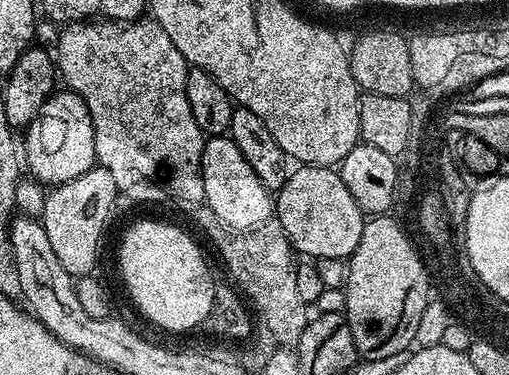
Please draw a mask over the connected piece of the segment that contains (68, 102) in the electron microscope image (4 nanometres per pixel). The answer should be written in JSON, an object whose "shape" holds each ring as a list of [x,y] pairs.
{"shape":[[[69,88],[59,89],[50,95],[38,115],[25,127],[24,134],[25,165],[30,165],[31,176],[47,182],[47,187],[53,188],[68,180],[76,180],[76,176],[84,176],[84,172],[96,164],[92,116],[80,95]]]}

